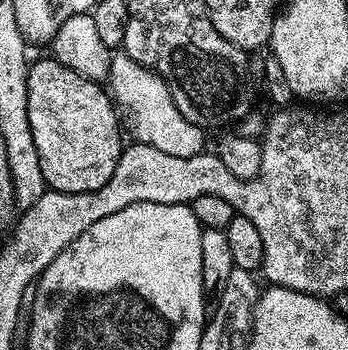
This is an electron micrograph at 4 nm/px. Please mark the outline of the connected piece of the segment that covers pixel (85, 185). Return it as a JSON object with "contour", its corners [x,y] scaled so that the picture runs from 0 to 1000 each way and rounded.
{"contour":[[[147,169],[115,186],[92,183],[83,220],[83,363],[95,374],[95,409],[106,409],[138,540],[241,551],[279,546],[279,534],[313,523],[313,500],[325,500],[336,454],[353,440],[359,400],[342,383],[345,326],[310,257],[287,234],[244,226]]]}

